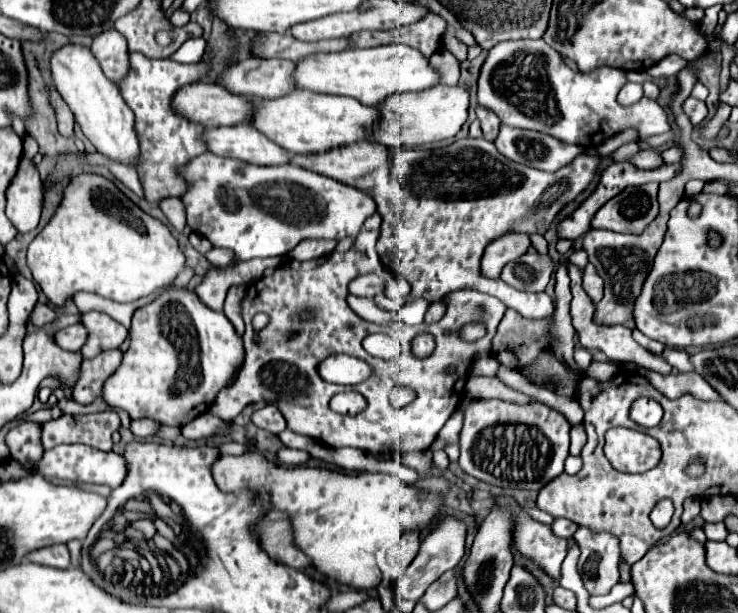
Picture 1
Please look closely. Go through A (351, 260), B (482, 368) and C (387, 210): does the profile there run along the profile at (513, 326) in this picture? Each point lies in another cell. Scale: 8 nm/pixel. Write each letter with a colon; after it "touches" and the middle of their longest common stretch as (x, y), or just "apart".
A: touches (496, 330)
B: touches (495, 360)
C: touches (527, 316)

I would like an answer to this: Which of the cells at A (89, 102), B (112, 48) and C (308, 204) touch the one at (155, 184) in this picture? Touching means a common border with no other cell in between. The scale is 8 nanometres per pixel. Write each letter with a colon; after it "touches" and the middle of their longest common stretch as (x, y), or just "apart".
A: touches (134, 122)
B: touches (127, 68)
C: touches (182, 177)

